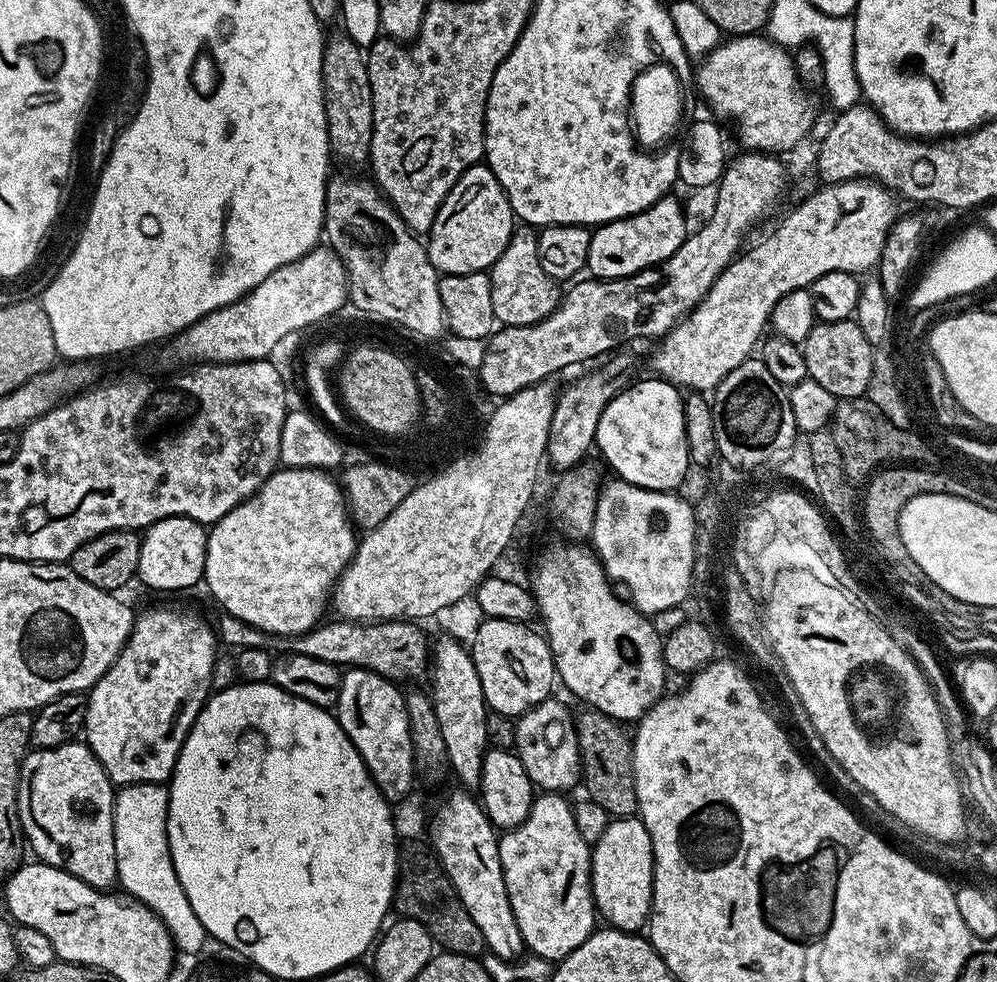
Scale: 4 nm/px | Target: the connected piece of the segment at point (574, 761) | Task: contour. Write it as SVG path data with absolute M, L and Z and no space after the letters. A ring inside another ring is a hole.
M557 698L543 700L538 706L534 706L529 712L524 713L515 721L516 743L514 751L519 756L522 766L526 766L526 774L532 779L533 785L544 792L567 793L567 788L577 787L581 779L580 774L580 747L576 737L576 725L574 723L573 709L568 709Z

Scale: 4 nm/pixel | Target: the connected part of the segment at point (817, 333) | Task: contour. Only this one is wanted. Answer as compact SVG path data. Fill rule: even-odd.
M855 319L842 322L817 322L804 339L804 357L810 379L830 390L840 400L863 397L870 386L873 344L856 325Z

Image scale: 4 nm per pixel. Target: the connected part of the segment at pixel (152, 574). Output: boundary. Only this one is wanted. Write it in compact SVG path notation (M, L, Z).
M167 516L143 529L136 576L146 587L157 588L160 592L180 592L183 588L192 588L204 579L207 549L205 525L185 516Z

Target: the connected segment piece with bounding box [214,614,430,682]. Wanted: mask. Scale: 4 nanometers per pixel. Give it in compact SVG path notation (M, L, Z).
M220 614L214 620L214 631L221 645L229 644L229 649L266 648L273 654L297 652L306 654L306 658L314 658L323 664L333 666L351 666L368 668L379 676L386 676L393 681L401 682L407 676L420 676L430 668L430 640L424 637L419 623L406 620L381 620L379 622L357 622L343 618L332 618L332 621L321 622L301 636L273 636L271 632L263 632L242 618L234 618Z

